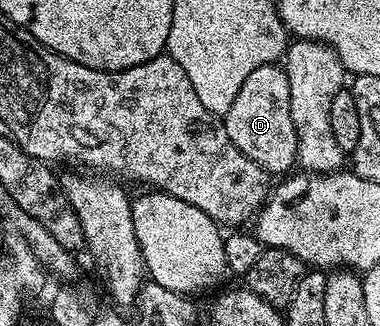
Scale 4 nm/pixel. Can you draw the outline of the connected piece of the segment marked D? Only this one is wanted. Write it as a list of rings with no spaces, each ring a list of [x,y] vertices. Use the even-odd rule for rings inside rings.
[[[280,64],[255,67],[243,87],[239,87],[239,95],[235,95],[235,103],[231,103],[231,111],[225,113],[223,120],[231,143],[235,143],[247,159],[259,163],[266,173],[285,175],[297,165],[297,136],[295,123],[291,123],[291,86]]]

